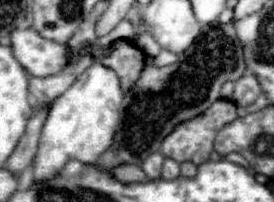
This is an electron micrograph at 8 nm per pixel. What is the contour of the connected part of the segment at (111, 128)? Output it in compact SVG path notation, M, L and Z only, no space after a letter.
M109 66L87 68L55 102L51 114L41 132L39 150L35 154L35 180L43 182L61 170L69 160L97 162L97 158L113 142L115 130L119 128L119 106L123 100L121 80Z

